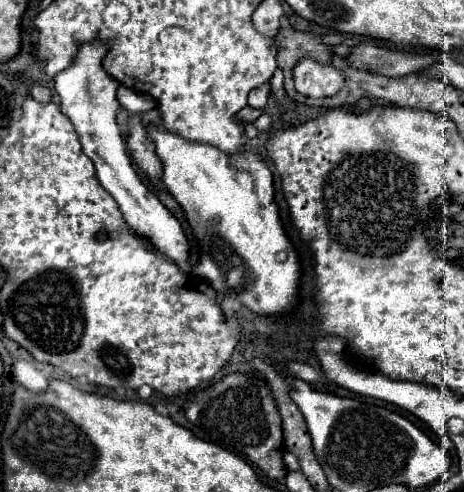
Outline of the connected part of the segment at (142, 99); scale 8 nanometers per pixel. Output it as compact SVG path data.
M119 86L117 98L119 98L121 106L123 106L125 110L129 110L129 114L145 114L147 110L153 108L153 102L155 102L149 94L135 92L135 90L125 88L125 86Z

